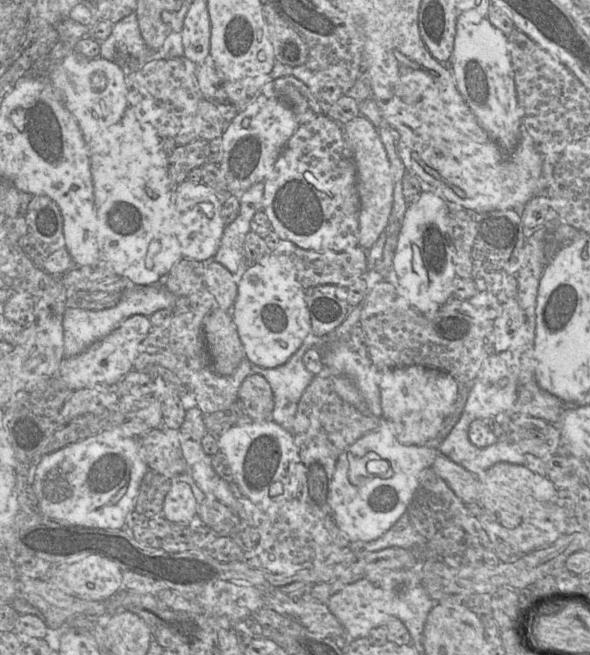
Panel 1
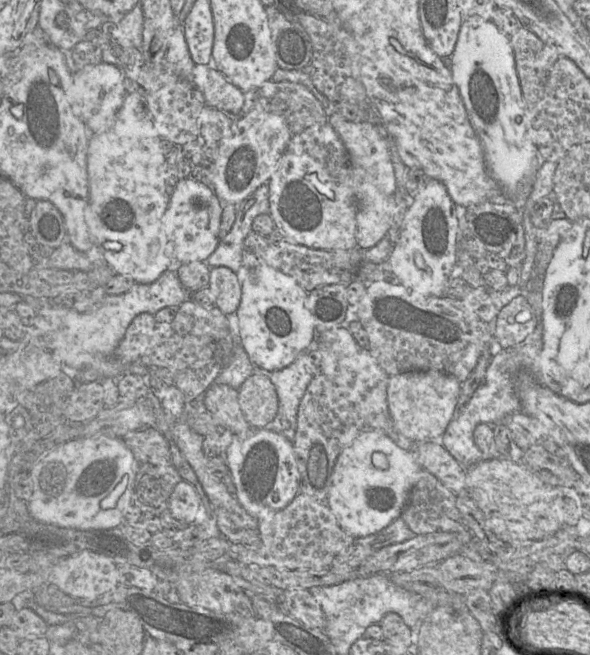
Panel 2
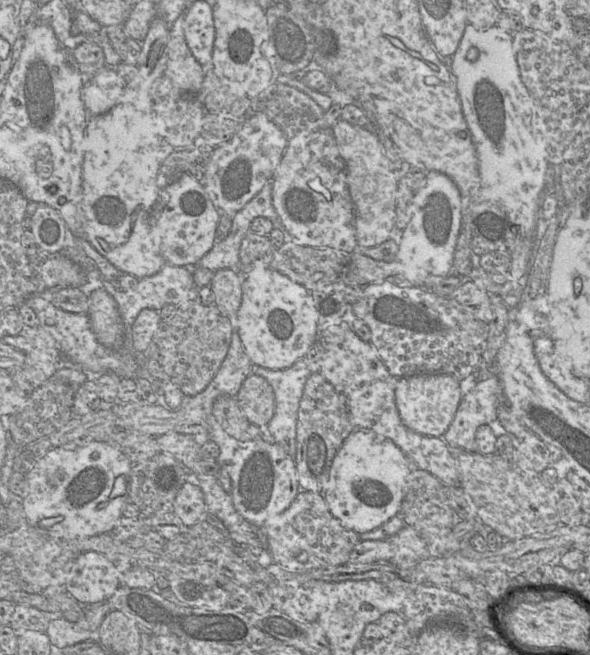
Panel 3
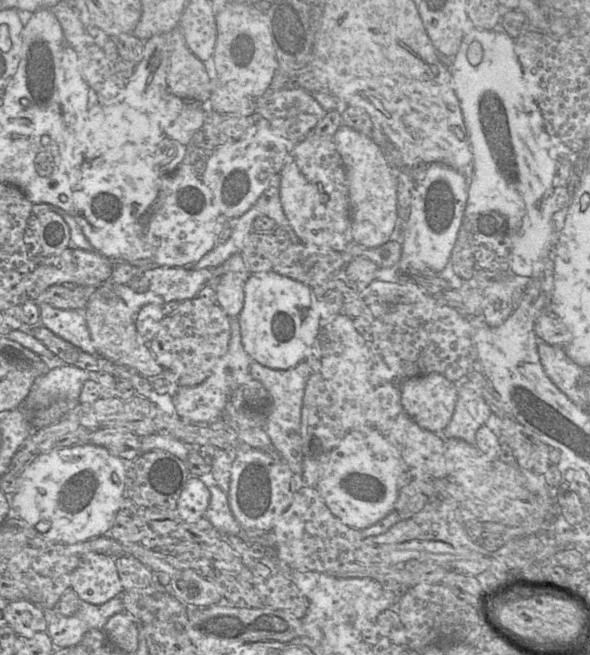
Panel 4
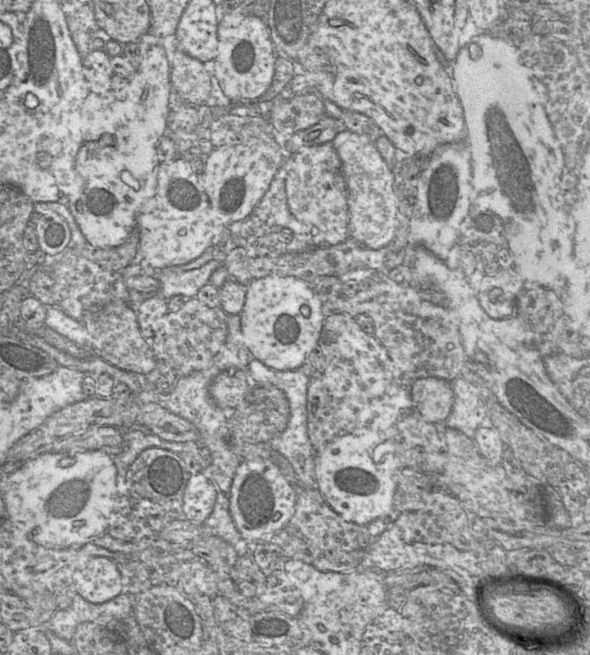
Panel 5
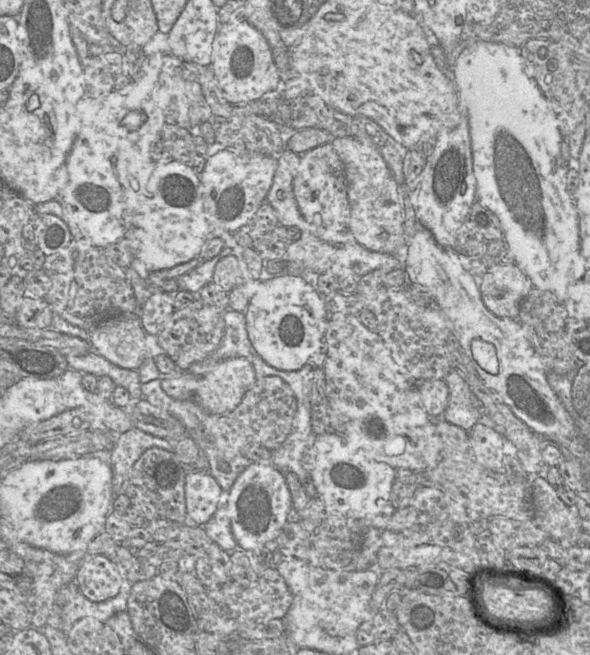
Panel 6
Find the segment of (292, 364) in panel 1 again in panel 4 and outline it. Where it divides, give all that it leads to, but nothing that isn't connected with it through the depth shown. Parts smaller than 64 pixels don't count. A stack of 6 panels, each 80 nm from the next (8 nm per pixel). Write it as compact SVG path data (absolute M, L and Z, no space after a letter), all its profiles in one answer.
M255 361L250 364L251 377L263 385L268 396L265 407L255 409L266 411L264 430L283 461L296 475L301 475L303 470L301 411L306 383L311 374L311 368L304 361L288 370L270 369Z

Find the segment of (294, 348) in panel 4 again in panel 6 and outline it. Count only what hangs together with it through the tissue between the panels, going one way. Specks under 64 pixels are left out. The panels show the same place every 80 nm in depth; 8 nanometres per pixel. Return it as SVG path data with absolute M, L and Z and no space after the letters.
M297 274L262 281L244 315L253 351L268 365L283 371L296 371L305 365L322 342L328 324L324 298Z

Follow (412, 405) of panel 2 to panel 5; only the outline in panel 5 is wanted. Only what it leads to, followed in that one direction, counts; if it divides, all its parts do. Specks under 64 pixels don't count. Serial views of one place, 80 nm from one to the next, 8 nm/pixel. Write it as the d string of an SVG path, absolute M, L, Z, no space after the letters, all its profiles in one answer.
M438 377L414 380L411 397L419 415L426 422L433 424L443 424L454 401L451 382Z

